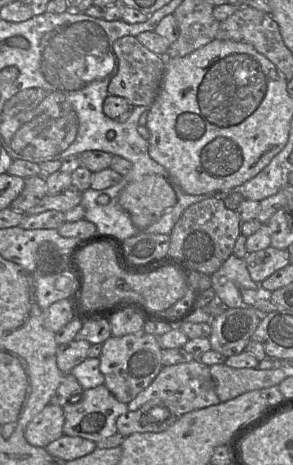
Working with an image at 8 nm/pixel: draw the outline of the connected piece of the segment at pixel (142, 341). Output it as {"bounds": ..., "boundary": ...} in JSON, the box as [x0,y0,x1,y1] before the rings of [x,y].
{"bounds":[99,332,163,404],"boundary":[[[146,332],[109,337],[103,343],[99,358],[105,386],[118,401],[128,404],[146,389],[161,371],[163,367],[161,352],[158,337]]]}

